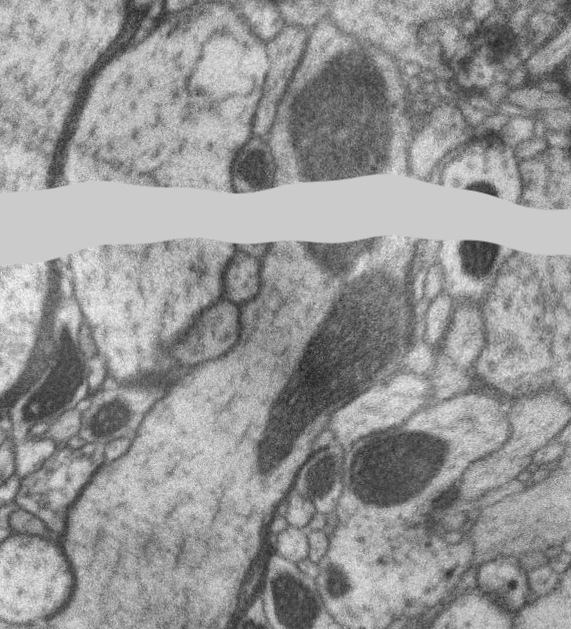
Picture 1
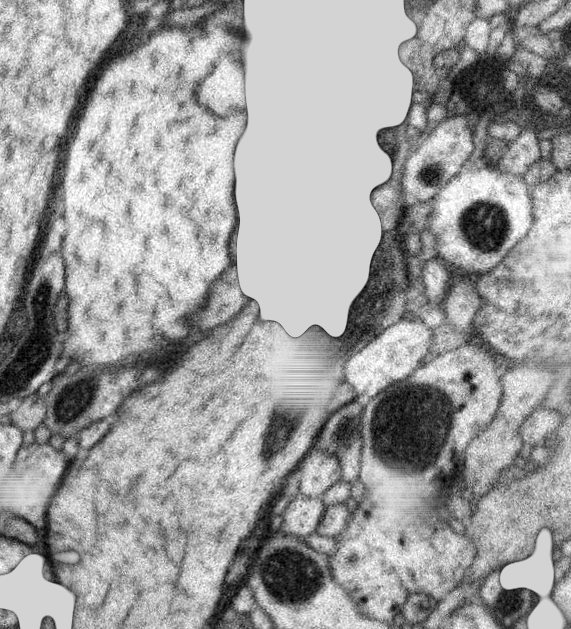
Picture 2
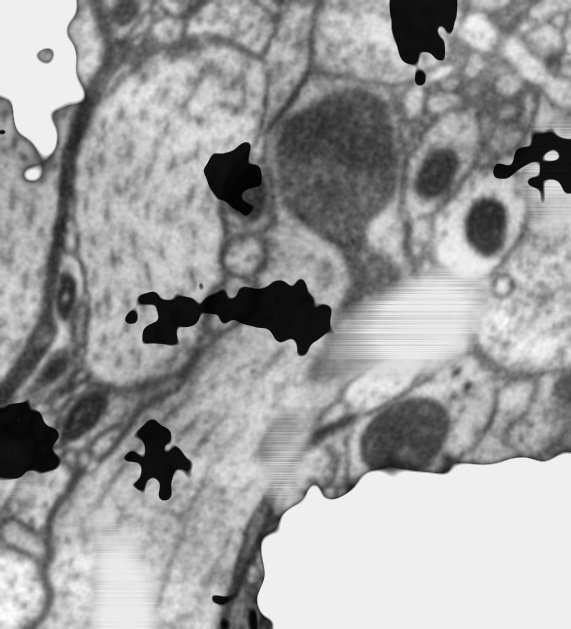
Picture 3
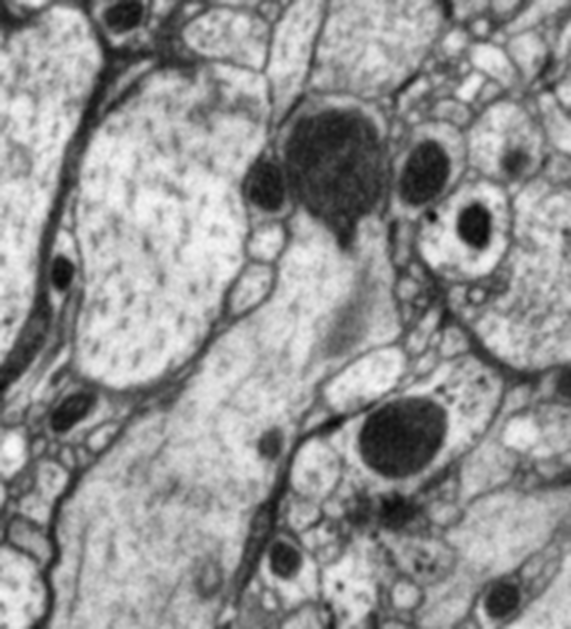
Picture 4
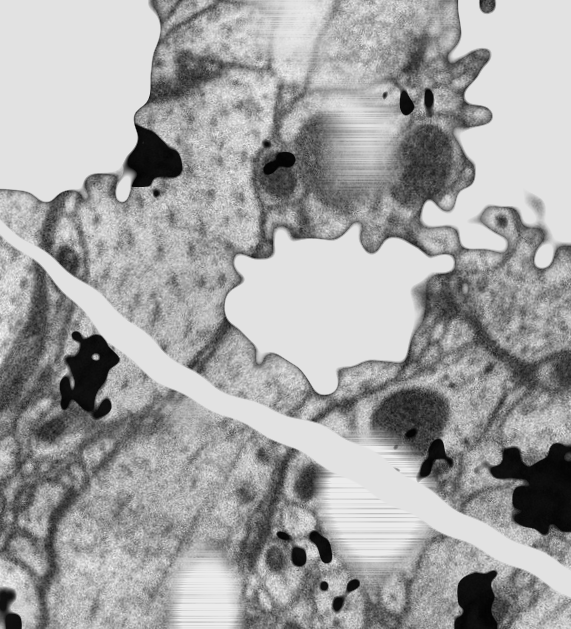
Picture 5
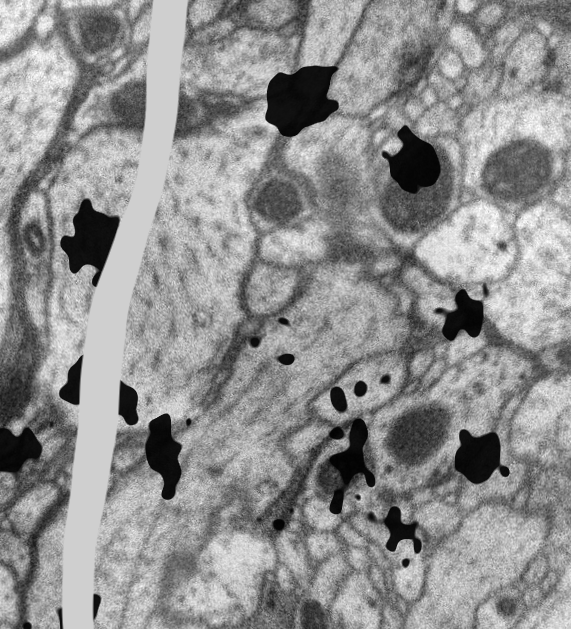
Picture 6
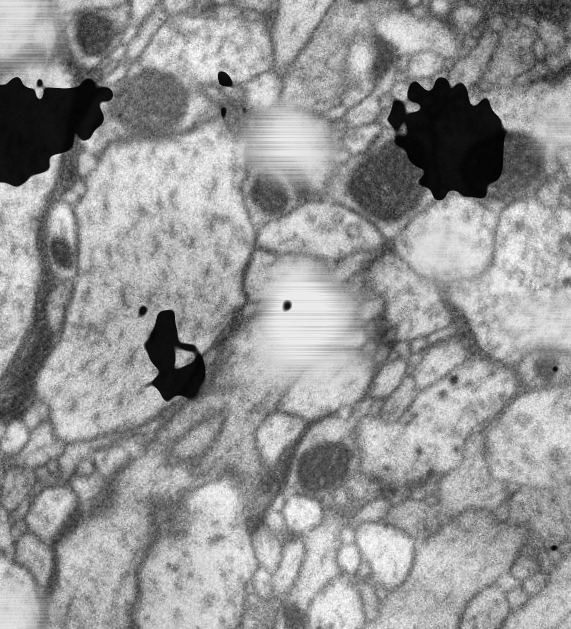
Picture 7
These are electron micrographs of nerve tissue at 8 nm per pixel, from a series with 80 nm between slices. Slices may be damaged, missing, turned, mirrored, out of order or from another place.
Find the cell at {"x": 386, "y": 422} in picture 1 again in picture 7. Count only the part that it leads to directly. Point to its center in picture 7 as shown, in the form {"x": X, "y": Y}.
{"x": 343, "y": 378}

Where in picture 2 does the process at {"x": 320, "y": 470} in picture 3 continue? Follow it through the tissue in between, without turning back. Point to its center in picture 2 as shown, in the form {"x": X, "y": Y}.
{"x": 319, "y": 474}

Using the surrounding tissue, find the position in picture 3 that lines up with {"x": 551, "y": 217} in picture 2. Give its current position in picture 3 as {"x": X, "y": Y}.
{"x": 550, "y": 216}

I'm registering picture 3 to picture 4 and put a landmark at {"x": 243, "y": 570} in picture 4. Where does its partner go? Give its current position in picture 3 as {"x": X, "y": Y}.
{"x": 242, "y": 559}

